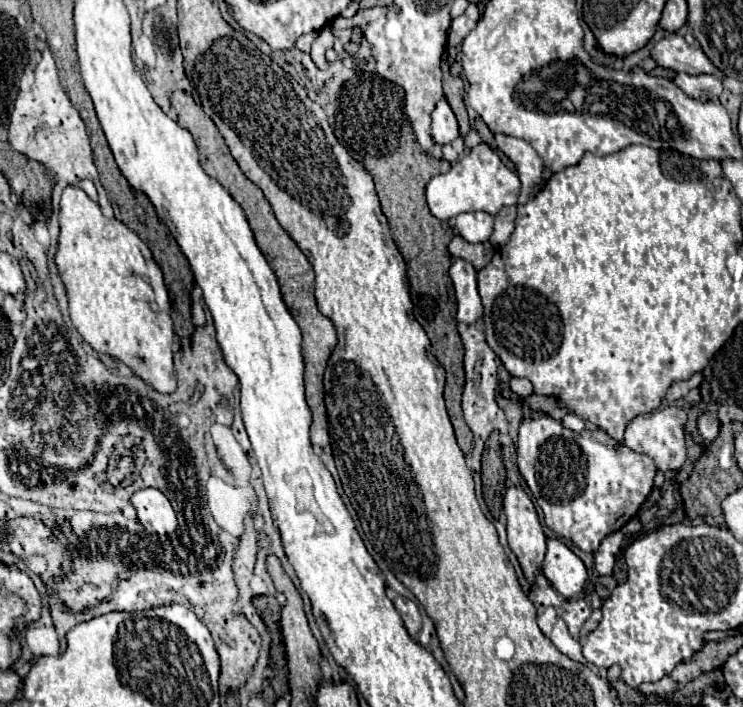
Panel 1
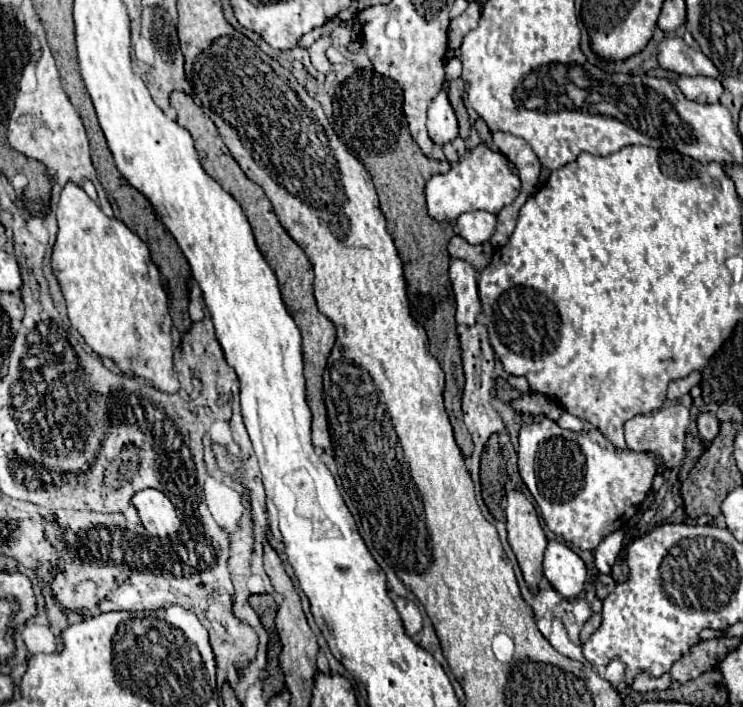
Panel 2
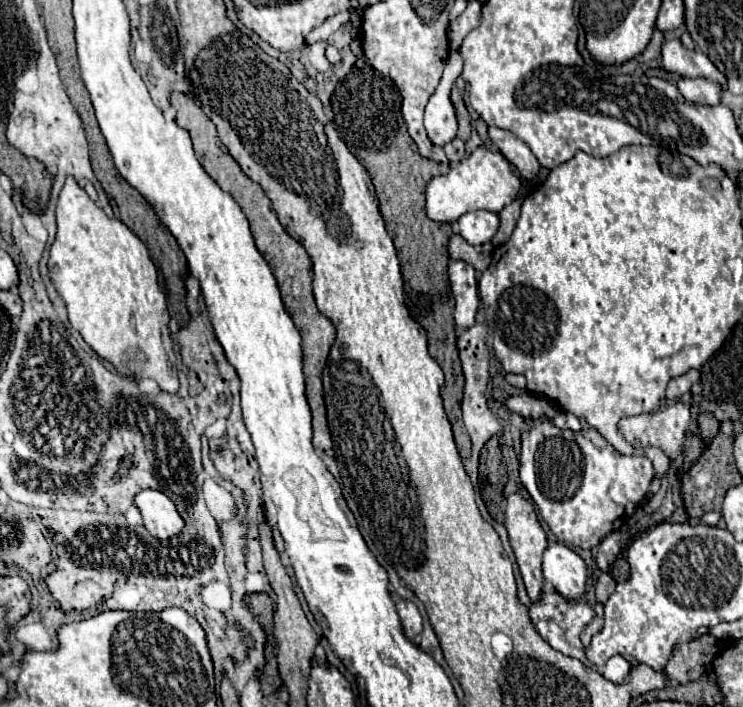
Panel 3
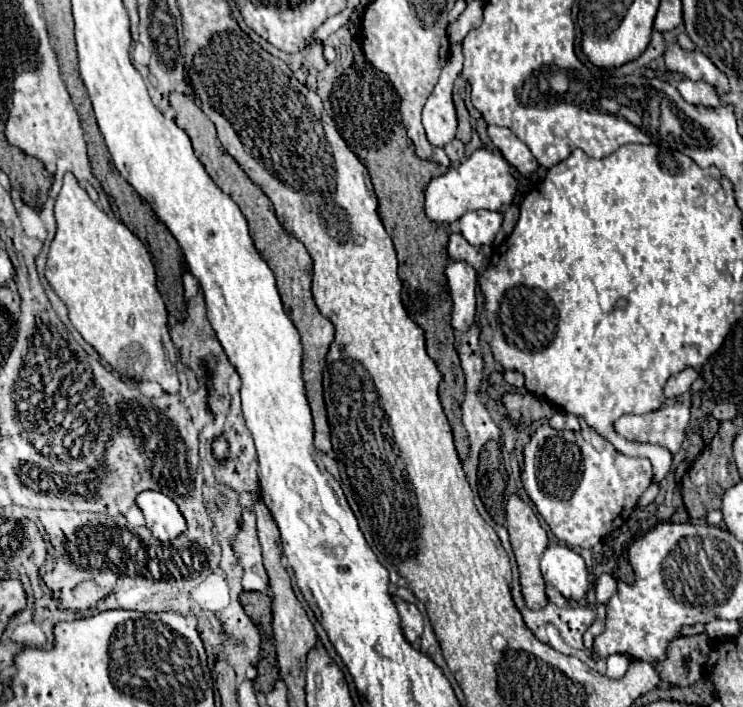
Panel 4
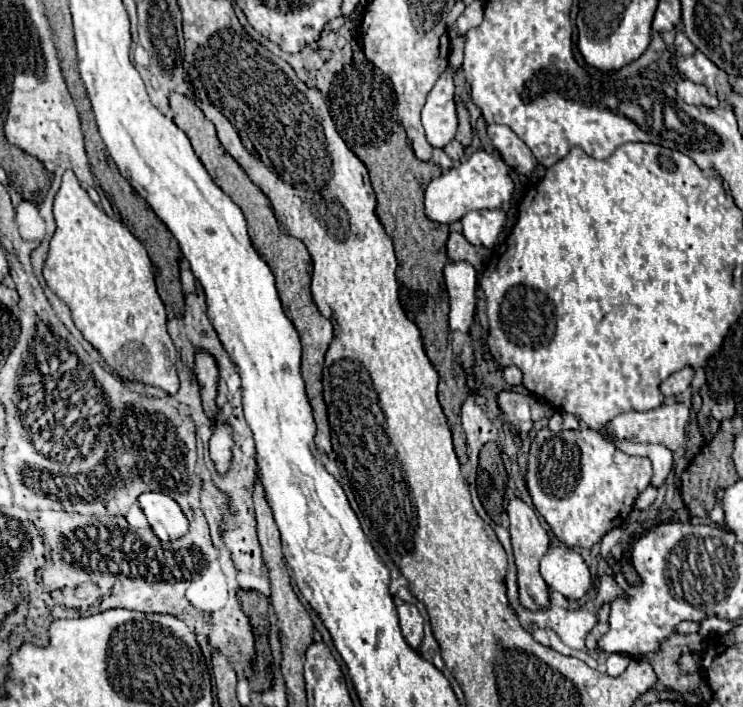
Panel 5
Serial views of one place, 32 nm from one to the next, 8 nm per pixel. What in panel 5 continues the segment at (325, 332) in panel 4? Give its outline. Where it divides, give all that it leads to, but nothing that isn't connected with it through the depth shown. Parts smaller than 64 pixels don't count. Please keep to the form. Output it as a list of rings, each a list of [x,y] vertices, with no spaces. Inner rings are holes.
[[[170,94],[170,108],[174,112],[174,124],[190,138],[196,156],[200,158],[200,162],[204,164],[204,168],[208,170],[212,180],[242,208],[242,212],[246,216],[246,222],[248,222],[250,240],[252,240],[254,248],[258,250],[258,254],[264,258],[264,262],[274,272],[276,288],[278,288],[278,296],[282,300],[284,312],[292,320],[292,324],[296,326],[296,330],[300,334],[300,340],[302,340],[302,378],[306,382],[306,394],[310,398],[310,404],[312,404],[312,410],[314,410],[314,420],[316,420],[316,426],[318,426],[316,446],[318,446],[320,452],[330,456],[332,454],[332,446],[330,446],[330,425],[328,416],[326,416],[326,404],[324,404],[323,399],[322,372],[324,354],[326,354],[328,344],[332,342],[334,334],[332,334],[330,320],[324,318],[318,312],[318,308],[316,308],[316,304],[312,300],[312,294],[310,294],[310,272],[312,272],[310,254],[308,254],[306,246],[298,238],[290,238],[290,236],[280,232],[278,222],[274,218],[274,212],[272,212],[272,206],[270,206],[270,200],[248,178],[244,168],[224,150],[224,146],[220,144],[220,140],[216,136],[214,124],[206,120],[206,116],[194,104],[194,100],[190,100],[190,98],[182,96],[182,94]]]

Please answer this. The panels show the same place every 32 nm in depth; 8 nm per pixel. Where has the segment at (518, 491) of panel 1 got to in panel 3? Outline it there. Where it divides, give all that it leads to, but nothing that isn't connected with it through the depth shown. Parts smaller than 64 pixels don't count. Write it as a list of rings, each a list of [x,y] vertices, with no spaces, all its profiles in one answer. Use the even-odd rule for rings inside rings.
[[[510,494],[506,500],[506,530],[510,534],[510,544],[516,554],[516,562],[518,562],[524,586],[526,586],[526,594],[528,594],[530,602],[536,606],[536,604],[540,604],[540,596],[542,596],[544,576],[542,576],[540,564],[542,564],[542,554],[544,554],[548,542],[546,542],[546,532],[542,530],[542,526],[538,522],[534,506],[530,502],[526,502],[520,494]]]

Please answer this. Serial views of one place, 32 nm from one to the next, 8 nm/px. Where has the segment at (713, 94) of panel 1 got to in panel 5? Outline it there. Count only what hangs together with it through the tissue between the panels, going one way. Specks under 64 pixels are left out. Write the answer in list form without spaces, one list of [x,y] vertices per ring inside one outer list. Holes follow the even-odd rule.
[[[682,80],[676,84],[676,92],[678,96],[686,102],[686,104],[694,104],[694,106],[706,106],[706,108],[718,108],[718,98],[716,96],[710,96],[710,92],[700,86],[700,84],[694,84],[690,80]]]

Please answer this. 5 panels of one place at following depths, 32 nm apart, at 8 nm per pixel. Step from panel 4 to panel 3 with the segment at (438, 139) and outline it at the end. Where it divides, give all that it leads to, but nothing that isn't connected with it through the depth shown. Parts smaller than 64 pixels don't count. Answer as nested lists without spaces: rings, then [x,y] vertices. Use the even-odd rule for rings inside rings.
[[[458,50],[450,52],[446,68],[442,72],[436,92],[430,96],[424,110],[424,128],[434,146],[444,146],[456,138],[456,114],[450,102],[450,90],[454,80],[462,74],[462,56]]]

